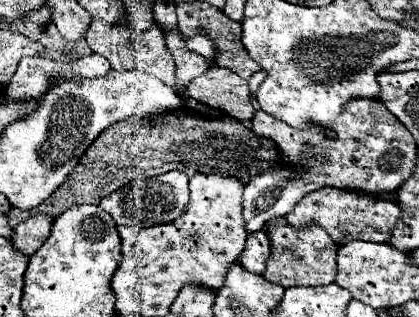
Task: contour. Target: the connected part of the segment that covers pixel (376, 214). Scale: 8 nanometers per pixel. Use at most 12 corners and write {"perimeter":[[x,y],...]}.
{"perimeter":[[321,188],[287,220],[321,224],[339,244],[387,242],[395,202]]}

